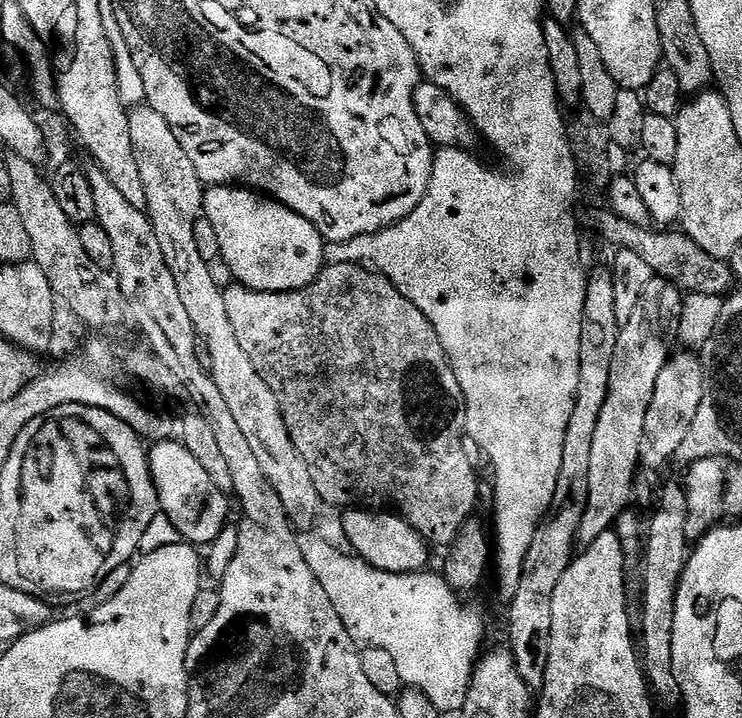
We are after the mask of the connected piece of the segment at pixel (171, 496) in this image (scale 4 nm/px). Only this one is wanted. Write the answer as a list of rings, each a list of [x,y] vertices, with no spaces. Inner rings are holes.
[[[179,439],[162,440],[151,445],[148,464],[152,467],[152,480],[160,498],[160,512],[178,526],[181,537],[193,546],[210,546],[222,534],[229,523],[229,493],[216,485],[217,477],[194,458],[190,450]],[[228,495],[228,496],[227,496]]]

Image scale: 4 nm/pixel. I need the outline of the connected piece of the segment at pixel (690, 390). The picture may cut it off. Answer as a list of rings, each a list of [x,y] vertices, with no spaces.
[[[680,350],[668,357],[666,366],[662,366],[662,374],[658,374],[654,398],[650,398],[650,410],[646,410],[646,428],[642,434],[640,450],[640,459],[645,469],[660,468],[667,460],[676,460],[678,446],[682,446],[686,434],[690,434],[694,414],[698,406],[702,406],[705,387],[704,366],[700,363],[699,355]]]

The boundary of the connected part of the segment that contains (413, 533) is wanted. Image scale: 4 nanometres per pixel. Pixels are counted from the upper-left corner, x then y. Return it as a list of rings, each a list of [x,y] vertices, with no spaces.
[[[348,510],[343,515],[344,532],[348,535],[349,542],[352,543],[351,551],[368,564],[373,564],[374,567],[384,569],[387,572],[422,572],[429,567],[429,545],[410,522],[406,522],[395,512],[391,510]]]

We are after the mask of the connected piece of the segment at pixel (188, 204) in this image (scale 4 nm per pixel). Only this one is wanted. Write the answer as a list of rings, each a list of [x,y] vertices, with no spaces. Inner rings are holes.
[[[133,107],[128,113],[128,121],[130,140],[138,158],[138,171],[146,186],[146,215],[158,234],[162,254],[166,254],[166,262],[174,273],[174,282],[178,282],[178,294],[190,314],[190,322],[194,322],[196,335],[206,349],[207,358],[214,360],[210,371],[214,382],[218,382],[218,390],[222,390],[242,434],[246,434],[258,462],[262,462],[264,473],[278,490],[282,506],[292,517],[293,525],[308,524],[315,518],[316,511],[322,508],[314,478],[310,478],[310,466],[306,466],[306,458],[302,458],[294,446],[274,390],[264,381],[254,362],[250,362],[250,354],[242,350],[238,334],[234,334],[234,326],[230,324],[230,314],[226,314],[224,288],[208,269],[211,268],[209,261],[202,258],[196,241],[196,226],[204,211],[206,185],[198,170],[194,170],[190,154],[182,150],[182,142],[178,142],[170,122],[166,122],[166,118],[152,107],[143,107]]]

